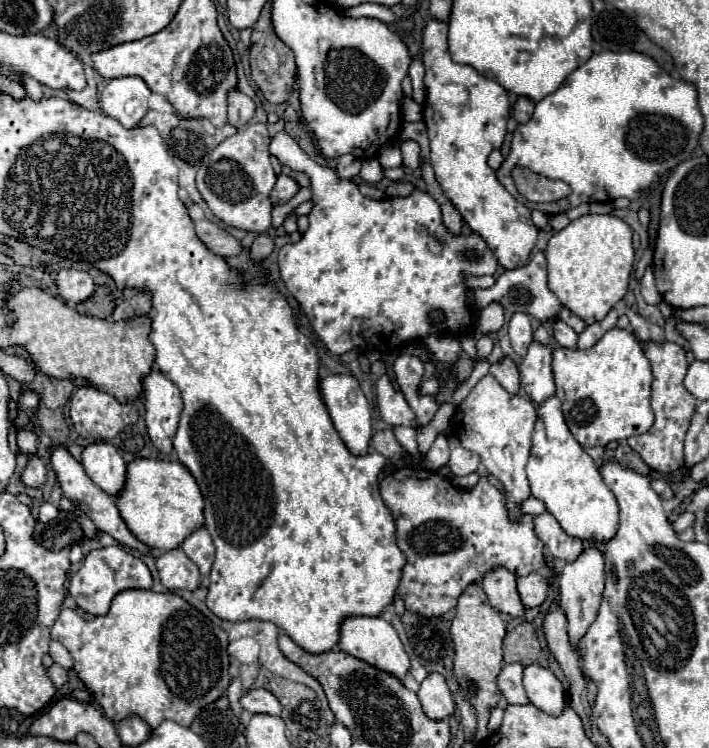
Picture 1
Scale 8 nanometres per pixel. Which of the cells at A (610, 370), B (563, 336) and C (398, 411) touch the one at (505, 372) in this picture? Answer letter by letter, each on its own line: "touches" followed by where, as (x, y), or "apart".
A: apart
B: apart
C: apart

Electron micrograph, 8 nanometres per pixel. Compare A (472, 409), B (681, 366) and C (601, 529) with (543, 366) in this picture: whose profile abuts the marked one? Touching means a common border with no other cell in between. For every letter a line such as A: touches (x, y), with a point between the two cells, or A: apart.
A: touches (532, 400)
B: apart
C: touches (546, 399)

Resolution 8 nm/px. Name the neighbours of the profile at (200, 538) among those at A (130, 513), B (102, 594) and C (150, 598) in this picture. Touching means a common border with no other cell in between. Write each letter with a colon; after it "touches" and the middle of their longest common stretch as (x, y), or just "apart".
A: touches (190, 534)
B: apart
C: apart

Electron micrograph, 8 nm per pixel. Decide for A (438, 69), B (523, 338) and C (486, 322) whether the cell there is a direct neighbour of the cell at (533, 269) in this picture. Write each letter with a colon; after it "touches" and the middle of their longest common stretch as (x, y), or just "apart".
A: touches (518, 267)
B: touches (525, 313)
C: touches (490, 303)

